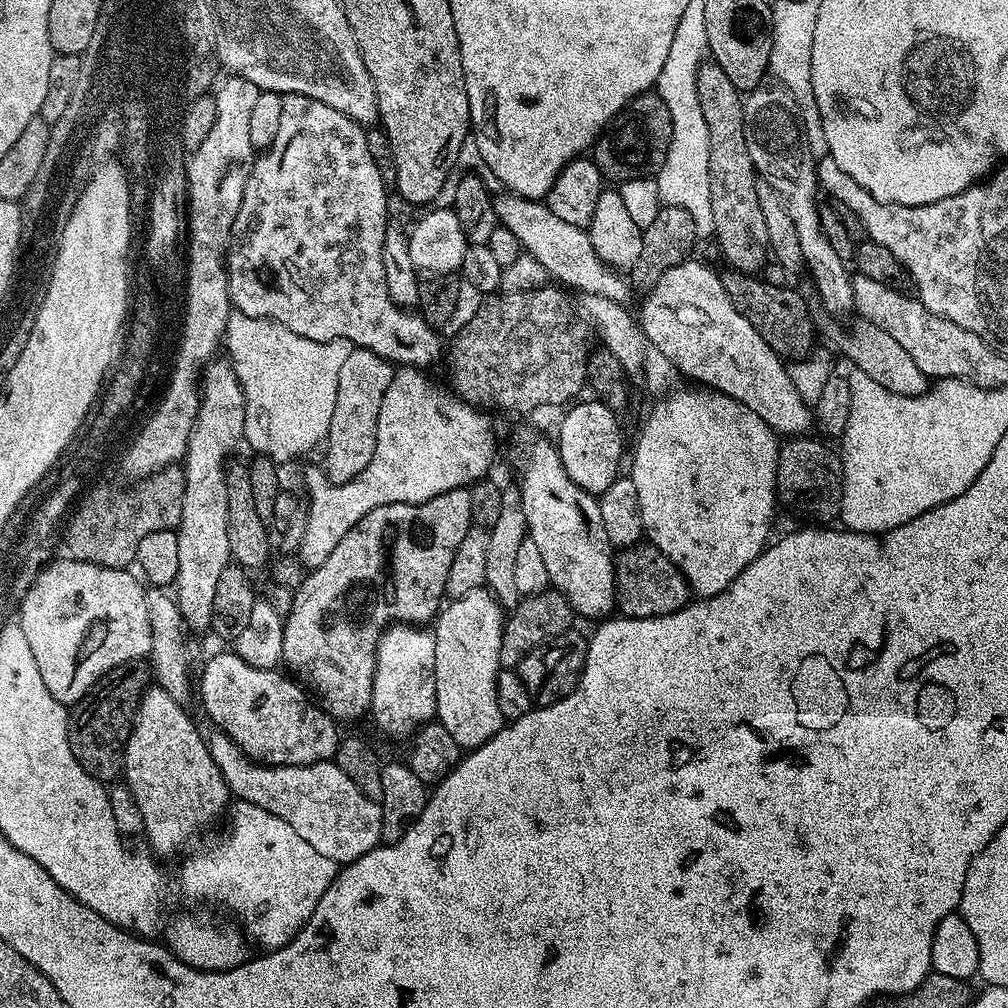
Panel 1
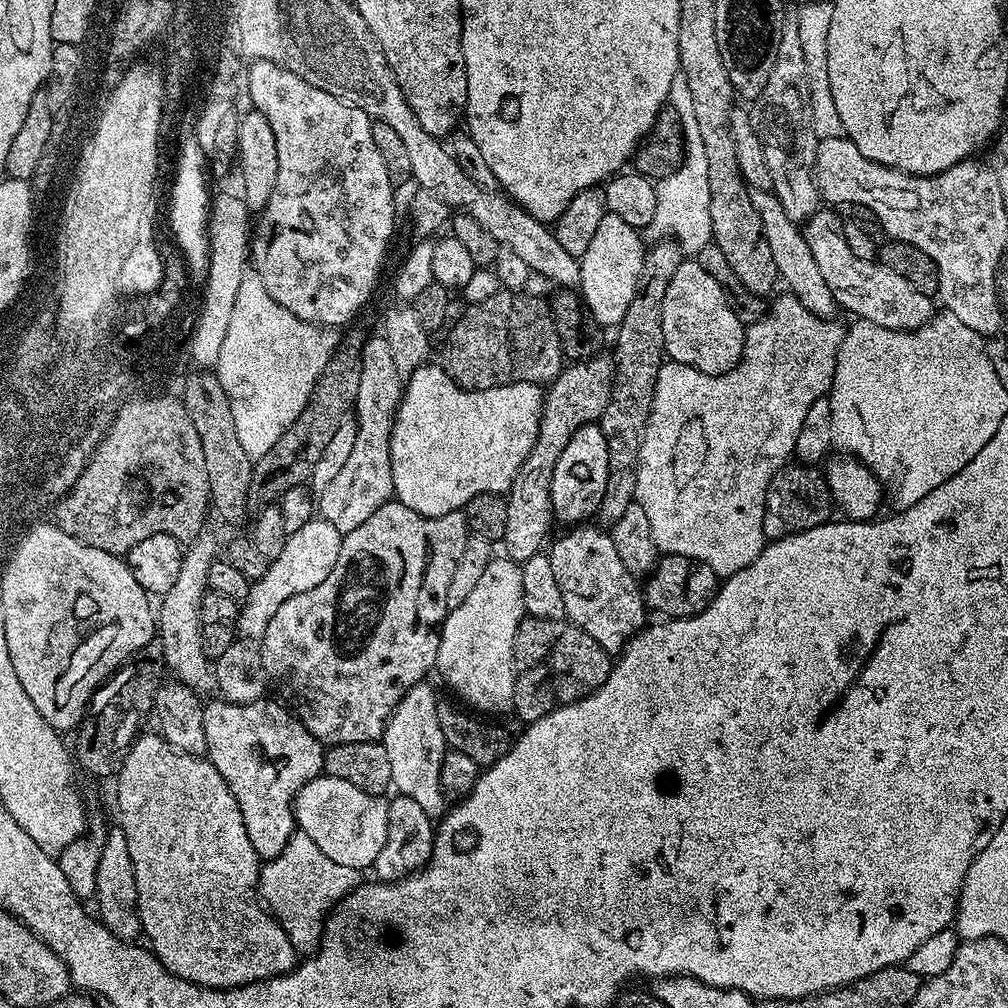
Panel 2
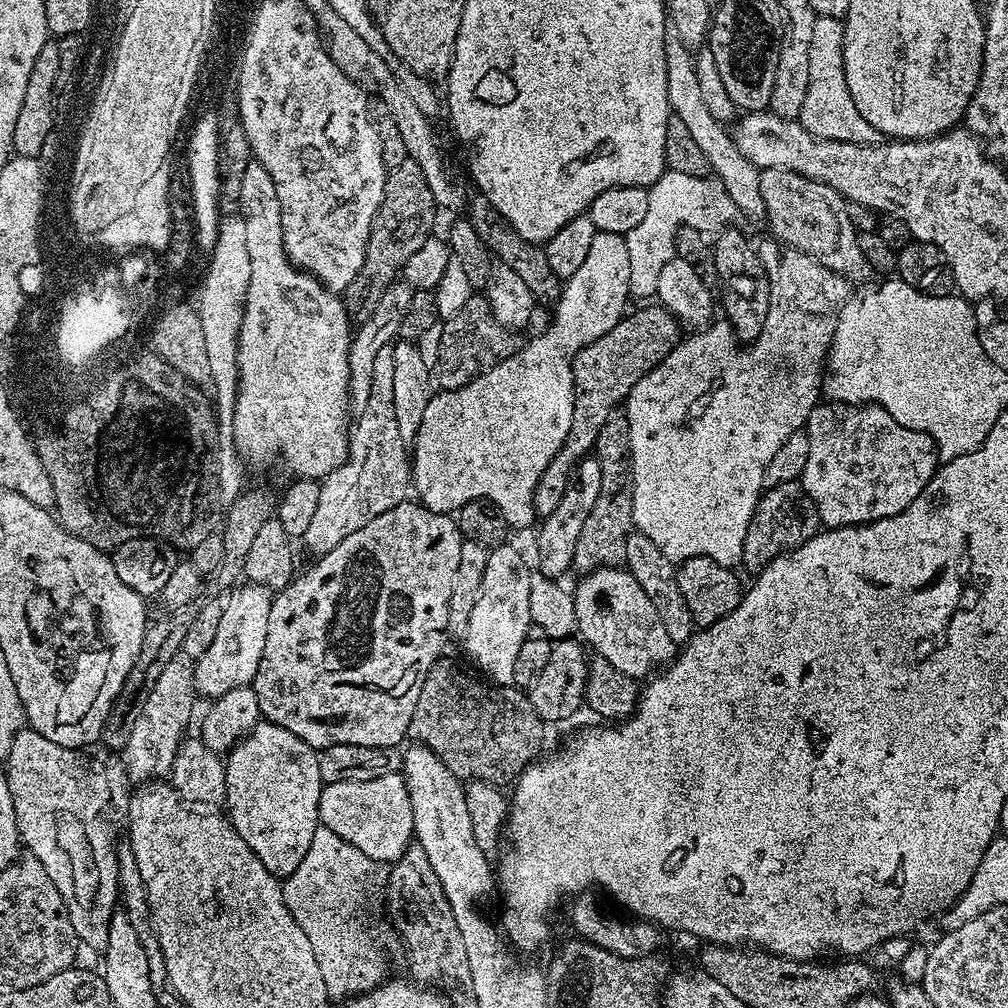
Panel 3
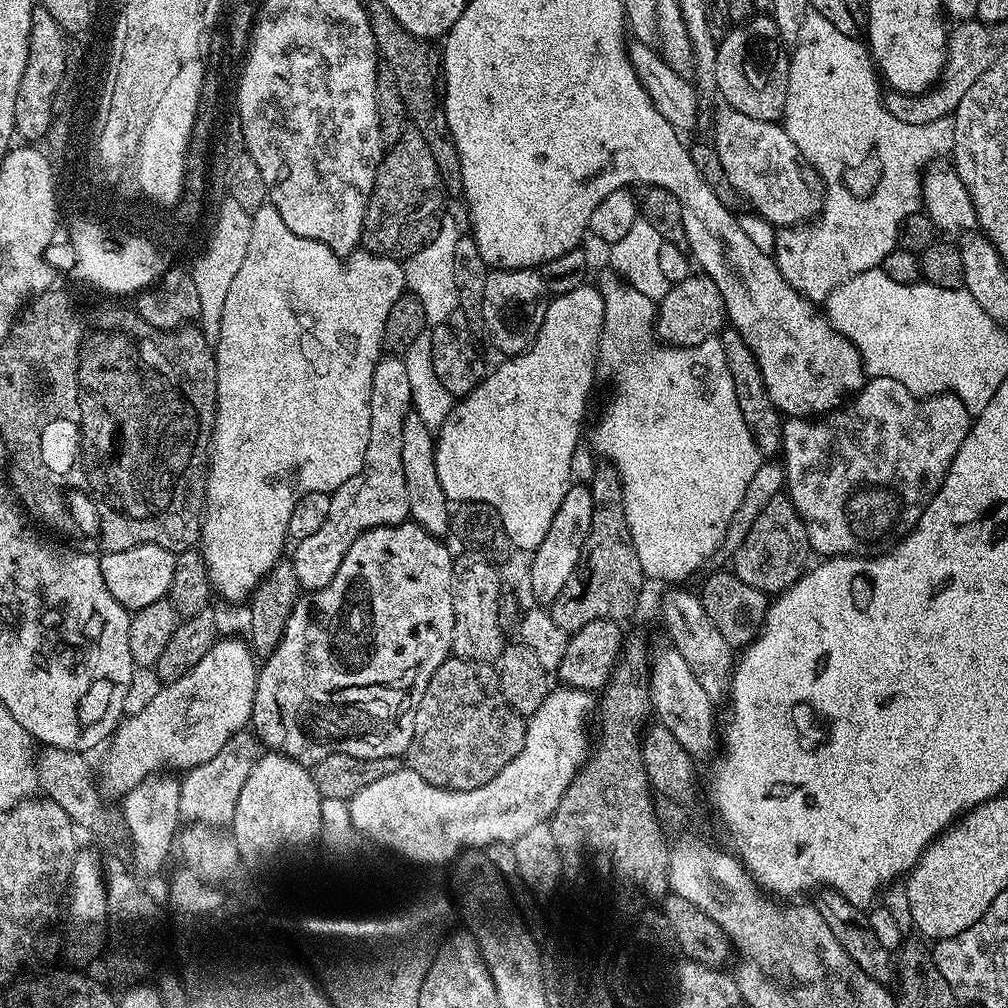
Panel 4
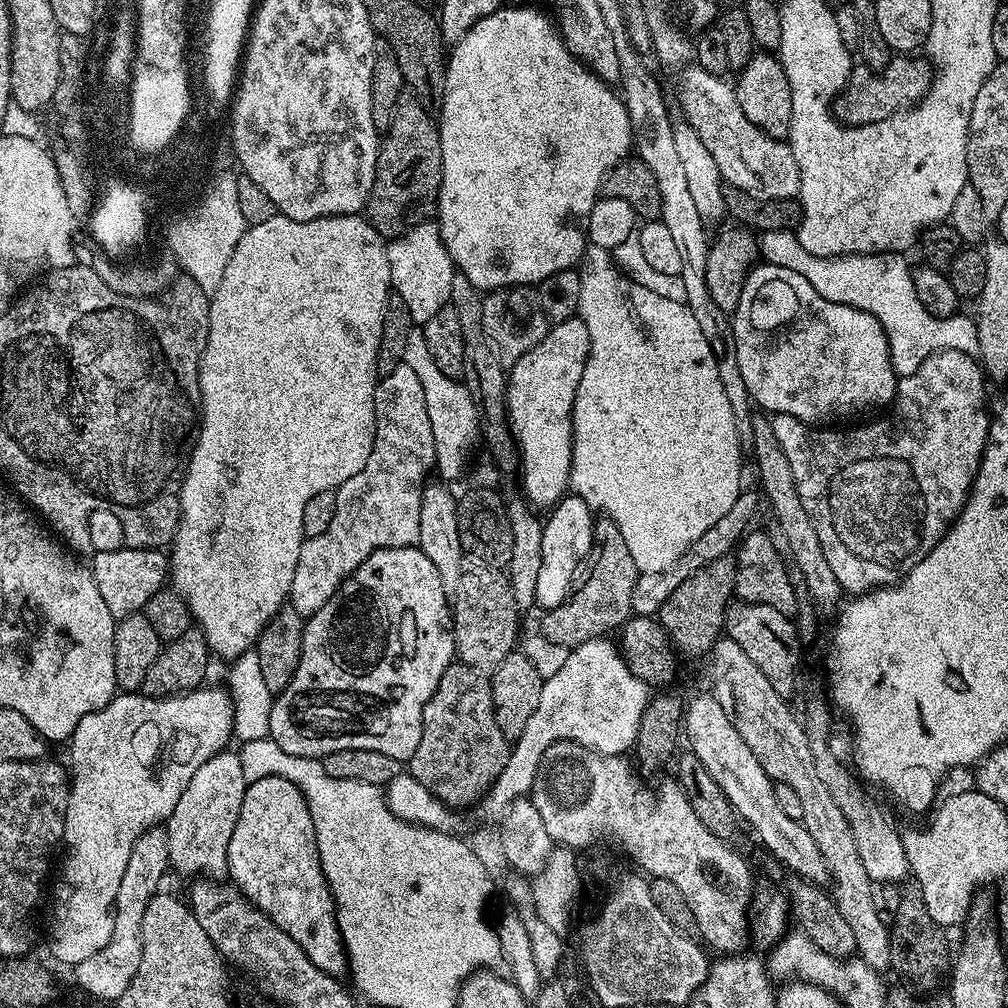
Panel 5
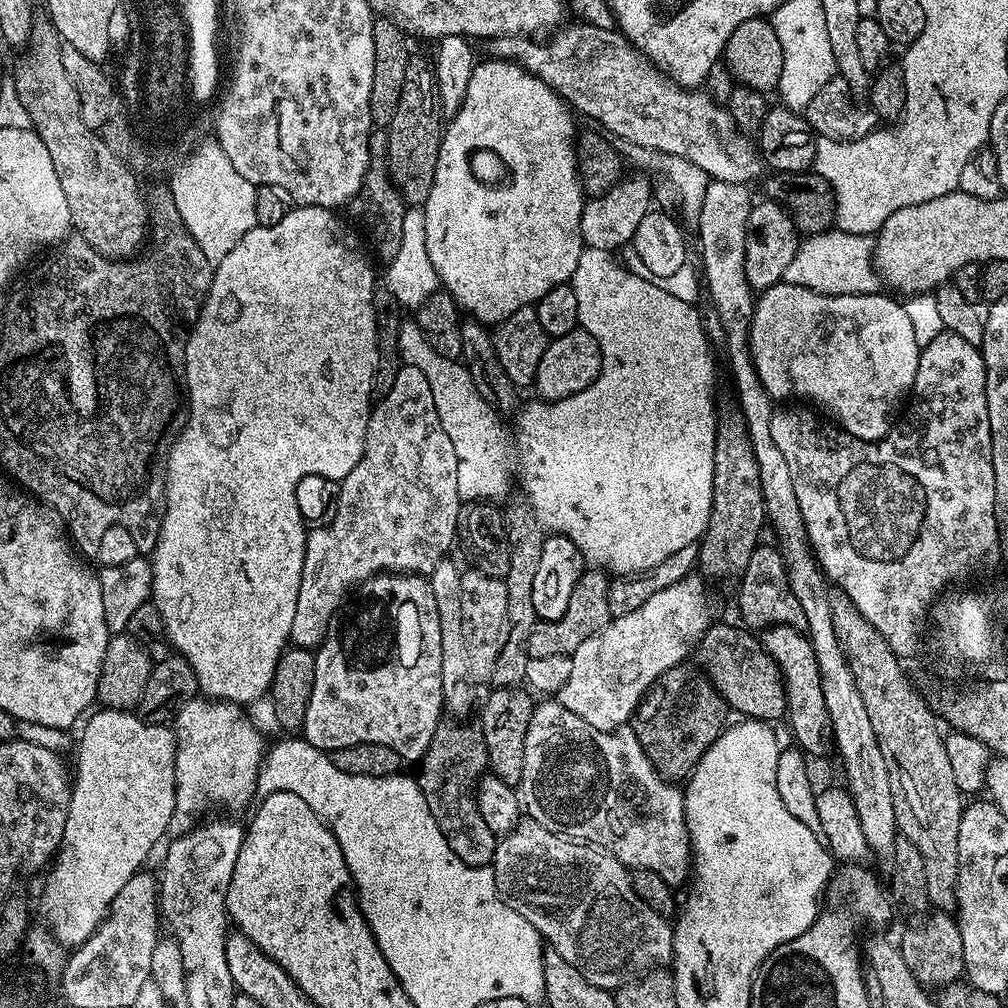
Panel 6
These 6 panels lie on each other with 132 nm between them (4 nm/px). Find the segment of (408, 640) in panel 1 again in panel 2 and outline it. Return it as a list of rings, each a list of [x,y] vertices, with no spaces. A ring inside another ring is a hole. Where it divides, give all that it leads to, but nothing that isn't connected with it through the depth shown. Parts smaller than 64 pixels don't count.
[[[421,682],[405,694],[402,702],[392,711],[384,728],[382,743],[390,757],[392,788],[399,795],[414,798],[422,810],[433,818],[443,817],[446,811],[446,791],[439,772],[446,753],[442,722],[438,722],[438,697],[428,682]]]

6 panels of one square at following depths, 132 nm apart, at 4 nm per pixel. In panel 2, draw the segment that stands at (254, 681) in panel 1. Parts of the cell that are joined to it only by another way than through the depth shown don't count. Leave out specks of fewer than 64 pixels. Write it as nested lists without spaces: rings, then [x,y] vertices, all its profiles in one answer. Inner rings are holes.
[[[215,698],[204,706],[206,758],[230,786],[230,794],[238,802],[238,810],[242,810],[250,846],[254,846],[261,861],[282,854],[292,833],[297,831],[296,795],[306,782],[323,773],[326,751],[291,707],[277,700],[263,698],[249,704],[232,704]]]

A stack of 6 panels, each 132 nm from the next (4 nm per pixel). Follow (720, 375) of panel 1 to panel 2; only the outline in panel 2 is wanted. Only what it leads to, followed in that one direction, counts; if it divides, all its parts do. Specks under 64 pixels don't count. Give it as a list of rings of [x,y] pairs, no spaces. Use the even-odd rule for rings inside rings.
[[[685,258],[674,270],[674,278],[670,278],[670,286],[666,286],[666,298],[662,298],[662,338],[667,359],[674,364],[685,364],[694,370],[702,370],[702,374],[722,374],[735,368],[740,363],[740,355],[744,349],[745,325],[734,314],[728,301],[728,295],[702,270],[695,258]]]

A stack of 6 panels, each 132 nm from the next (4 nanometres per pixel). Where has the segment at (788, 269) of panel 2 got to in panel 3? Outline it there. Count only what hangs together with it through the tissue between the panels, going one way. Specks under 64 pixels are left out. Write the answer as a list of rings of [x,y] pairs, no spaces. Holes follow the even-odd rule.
[[[674,34],[665,39],[664,49],[666,50],[666,94],[671,115],[682,118],[683,124],[689,128],[694,142],[698,142],[702,154],[706,154],[706,162],[715,179],[719,180],[721,186],[727,190],[729,201],[735,207],[737,204],[750,219],[761,219],[764,216],[764,203],[760,197],[762,180],[761,177],[760,180],[756,177],[758,175],[756,165],[745,158],[742,150],[738,150],[735,139],[730,138],[729,133],[727,136],[723,132],[725,129],[710,114],[698,87],[696,63],[690,50]]]

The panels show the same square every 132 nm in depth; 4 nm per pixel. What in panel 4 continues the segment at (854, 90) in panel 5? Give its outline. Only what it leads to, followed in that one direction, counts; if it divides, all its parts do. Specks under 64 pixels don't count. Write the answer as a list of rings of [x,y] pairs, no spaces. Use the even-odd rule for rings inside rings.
[[[975,18],[957,23],[956,28],[949,31],[947,58],[940,79],[925,93],[893,92],[885,95],[884,101],[891,119],[906,122],[907,125],[925,125],[926,122],[945,119],[955,113],[958,102],[967,90],[977,82],[997,60],[1002,51],[998,38],[989,25]]]

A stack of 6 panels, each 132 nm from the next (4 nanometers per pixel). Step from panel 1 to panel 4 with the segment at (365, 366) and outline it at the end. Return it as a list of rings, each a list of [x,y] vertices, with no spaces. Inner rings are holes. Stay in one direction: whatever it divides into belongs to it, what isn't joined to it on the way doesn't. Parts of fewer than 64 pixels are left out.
[[[385,355],[376,364],[374,382],[370,386],[370,446],[366,446],[366,462],[350,482],[342,482],[335,492],[331,493],[330,515],[326,522],[310,538],[302,538],[295,545],[296,553],[290,556],[294,566],[294,574],[298,574],[301,589],[311,590],[324,588],[334,578],[338,566],[342,566],[342,558],[346,558],[346,550],[366,530],[386,526],[387,524],[403,524],[409,519],[408,499],[406,498],[406,474],[402,474],[402,426],[413,411],[412,387],[406,375],[406,366],[398,356]]]

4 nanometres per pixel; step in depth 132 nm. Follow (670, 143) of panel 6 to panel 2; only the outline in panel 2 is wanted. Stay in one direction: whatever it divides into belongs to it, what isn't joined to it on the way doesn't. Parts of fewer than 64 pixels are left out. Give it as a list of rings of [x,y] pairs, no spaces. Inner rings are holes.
[[[816,211],[803,225],[802,231],[806,246],[810,248],[835,303],[842,310],[844,308],[854,314],[853,317],[870,321],[884,329],[912,331],[931,320],[936,312],[933,299],[914,289],[906,278],[886,270],[879,261],[855,257],[850,246],[846,246],[841,217],[824,211]]]

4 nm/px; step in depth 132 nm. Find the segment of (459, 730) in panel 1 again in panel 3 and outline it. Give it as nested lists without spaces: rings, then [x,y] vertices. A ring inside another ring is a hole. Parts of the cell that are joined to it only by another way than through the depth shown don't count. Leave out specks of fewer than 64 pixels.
[[[512,542],[491,549],[486,570],[479,573],[480,589],[475,589],[470,622],[462,643],[468,656],[481,668],[479,671],[493,684],[508,686],[514,678],[514,661],[518,650],[533,627],[530,618],[530,578],[532,572],[524,556]]]

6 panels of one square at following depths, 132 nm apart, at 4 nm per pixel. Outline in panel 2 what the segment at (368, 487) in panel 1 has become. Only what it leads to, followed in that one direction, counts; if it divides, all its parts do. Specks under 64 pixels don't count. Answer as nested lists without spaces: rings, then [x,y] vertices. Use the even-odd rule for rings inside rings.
[[[429,362],[414,370],[402,388],[400,405],[390,438],[392,490],[395,499],[423,516],[441,516],[467,506],[474,494],[507,493],[514,474],[526,462],[526,456],[538,438],[538,426],[544,413],[541,385],[514,382],[473,392],[460,388],[444,373],[439,363]],[[314,518],[301,526],[299,530],[289,532],[286,546],[282,546],[282,554],[268,561],[266,574],[251,581],[246,602],[240,604],[240,617],[236,623],[239,635],[249,641],[259,641],[266,634],[266,626],[270,618],[286,602],[286,598],[294,598],[294,594],[306,594],[306,590],[314,590],[334,570],[334,562],[338,562],[338,550],[342,533],[330,522]]]

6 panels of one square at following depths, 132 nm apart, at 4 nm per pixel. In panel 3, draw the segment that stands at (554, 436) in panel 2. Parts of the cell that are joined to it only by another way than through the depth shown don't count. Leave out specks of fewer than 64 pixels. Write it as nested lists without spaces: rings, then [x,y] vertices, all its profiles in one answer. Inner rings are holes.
[[[655,307],[640,308],[637,312],[629,311],[624,319],[618,322],[618,326],[610,330],[610,334],[602,334],[602,338],[590,342],[590,346],[583,348],[572,359],[576,387],[574,422],[570,422],[570,434],[566,434],[562,450],[554,454],[534,492],[532,505],[537,517],[554,514],[558,502],[562,502],[562,494],[566,494],[573,472],[580,461],[595,449],[598,434],[602,434],[602,426],[606,426],[608,419],[619,409],[616,407],[619,404],[621,407],[627,401],[632,387],[643,376],[650,374],[650,370],[661,364],[675,350],[677,344],[681,343],[681,321],[667,308]]]

